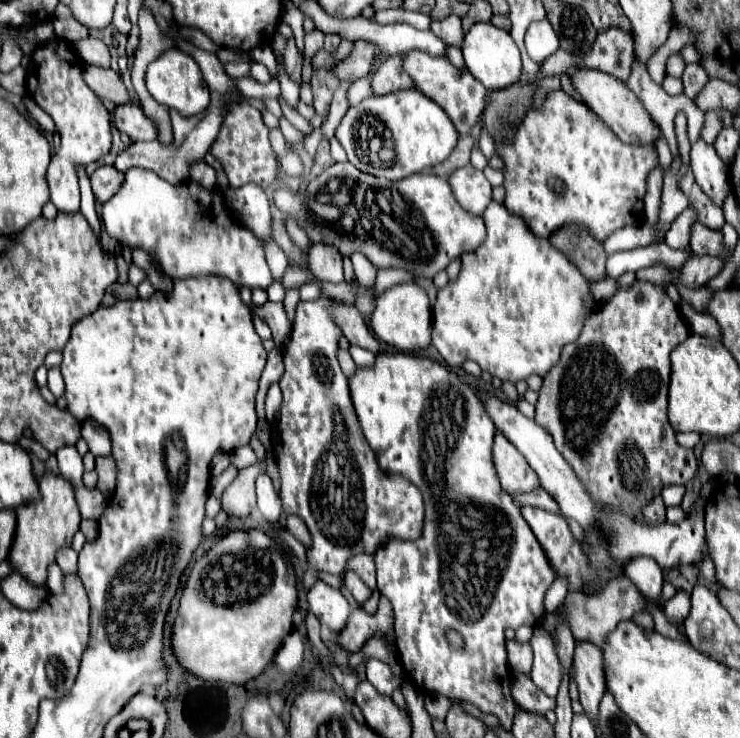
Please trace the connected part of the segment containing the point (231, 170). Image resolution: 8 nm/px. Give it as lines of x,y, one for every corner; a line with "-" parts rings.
235,105
213,141
209,153
223,165
225,175
229,177
231,187
241,187
245,183
257,183
263,189
271,187
275,181
279,181
279,163
277,155
271,147
269,139
269,127
263,123
263,115
259,109
251,105

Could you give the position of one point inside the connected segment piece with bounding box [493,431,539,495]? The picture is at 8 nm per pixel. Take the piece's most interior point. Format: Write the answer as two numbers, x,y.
516,476

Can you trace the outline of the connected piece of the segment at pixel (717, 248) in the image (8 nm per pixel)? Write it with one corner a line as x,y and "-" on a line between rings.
695,223
693,231
691,231
689,245
691,245
695,255
719,257
719,253
723,253
723,233
707,229
705,225

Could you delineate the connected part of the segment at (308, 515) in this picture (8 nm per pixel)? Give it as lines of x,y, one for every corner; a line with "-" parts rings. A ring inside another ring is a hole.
325,295
315,301
299,301
291,341
287,351
283,353
285,373
279,379
283,405
275,433
279,435
281,443
273,443
273,453
279,477
283,479
283,509
287,515
299,513
311,533
311,545
307,547
307,569
303,575
305,589
309,589
317,581
321,571
341,575
349,557
363,551
373,555
377,545
385,541
385,537
391,535
399,539
415,539
421,535
423,527
423,499
419,489
405,477
381,473
375,453
371,451
363,437
363,431
359,429
359,419
355,417
355,407
351,405
349,379
345,377
337,361
339,337
343,337
339,325
335,325
335,319
331,317
331,309
337,305
341,303
-
319,357
325,357
327,365
323,365

